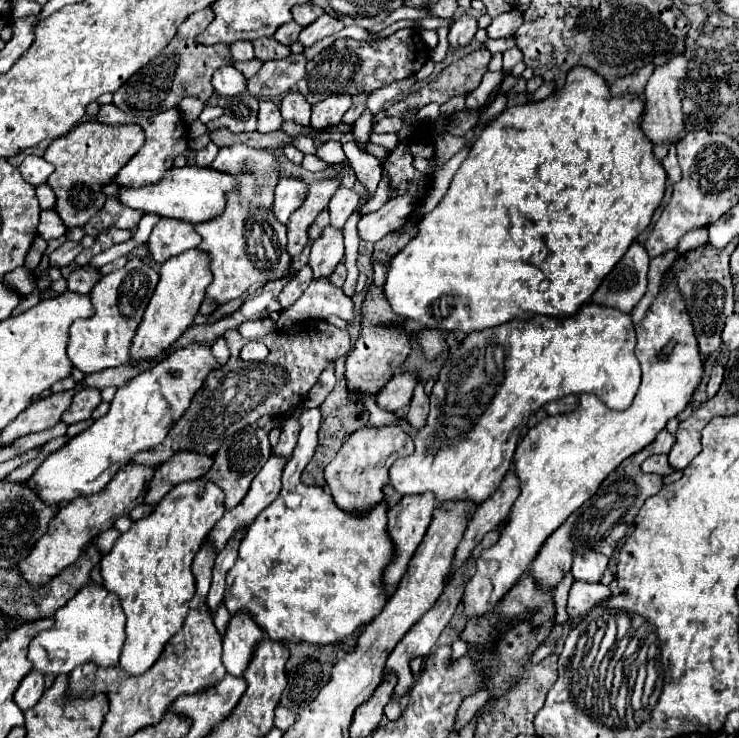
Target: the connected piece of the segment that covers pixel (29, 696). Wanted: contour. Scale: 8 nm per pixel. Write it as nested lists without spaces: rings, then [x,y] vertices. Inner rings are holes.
[[[31,670],[25,680],[21,682],[21,686],[17,688],[15,692],[15,702],[21,710],[27,710],[31,706],[35,706],[41,698],[45,690],[45,684],[43,684],[43,674],[39,670]]]

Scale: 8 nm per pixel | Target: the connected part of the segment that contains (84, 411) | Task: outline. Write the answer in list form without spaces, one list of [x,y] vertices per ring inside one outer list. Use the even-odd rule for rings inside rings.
[[[81,388],[73,394],[71,406],[63,412],[63,422],[65,424],[75,424],[81,420],[91,418],[91,412],[99,406],[101,402],[101,390],[99,388]]]

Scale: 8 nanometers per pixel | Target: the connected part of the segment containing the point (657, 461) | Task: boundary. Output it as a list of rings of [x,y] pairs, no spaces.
[[[661,454],[661,456],[649,456],[645,462],[643,462],[643,472],[647,474],[661,474],[661,476],[667,476],[673,472],[673,468],[669,466],[667,462],[667,456]]]

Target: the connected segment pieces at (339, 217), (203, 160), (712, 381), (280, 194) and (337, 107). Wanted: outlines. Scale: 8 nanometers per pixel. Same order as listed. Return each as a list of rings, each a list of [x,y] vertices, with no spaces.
[[[339,186],[337,192],[333,194],[331,202],[329,202],[329,214],[331,214],[331,224],[337,228],[343,228],[345,220],[355,212],[359,204],[359,194],[351,188],[343,188]]]
[[[209,142],[203,150],[197,150],[197,154],[195,154],[195,164],[207,168],[207,166],[213,162],[213,158],[217,156],[217,150],[219,150],[219,148],[217,148],[213,142]]]
[[[717,364],[717,366],[713,368],[711,378],[709,378],[709,384],[707,384],[707,394],[709,394],[709,398],[713,398],[713,396],[717,394],[717,390],[719,390],[719,386],[721,386],[721,382],[723,382],[723,366],[721,366],[721,364]]]
[[[281,178],[275,188],[275,202],[273,212],[277,214],[279,222],[287,224],[289,216],[303,204],[307,196],[307,184],[301,178]]]
[[[333,94],[325,98],[323,102],[313,104],[313,114],[311,114],[311,126],[321,130],[327,126],[335,126],[341,122],[343,114],[351,106],[351,94]]]

